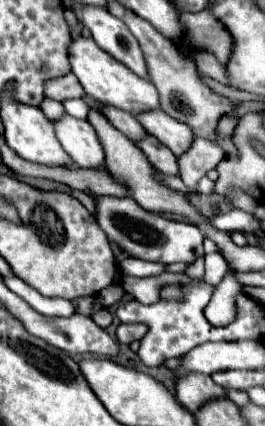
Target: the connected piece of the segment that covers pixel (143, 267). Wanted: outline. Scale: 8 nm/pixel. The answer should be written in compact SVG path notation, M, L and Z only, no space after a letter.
M129 257L119 264L119 270L124 276L148 277L158 276L165 272L166 265L147 262Z

